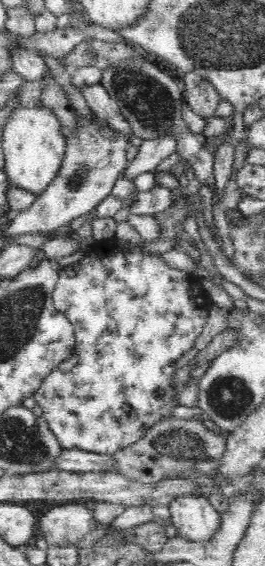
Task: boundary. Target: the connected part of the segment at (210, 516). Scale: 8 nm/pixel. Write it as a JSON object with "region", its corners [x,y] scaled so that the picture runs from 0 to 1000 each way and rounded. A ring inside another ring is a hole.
{"region":[[[679,878],[642,890],[653,926],[683,952],[796,959],[838,933],[838,908],[762,878]]]}

